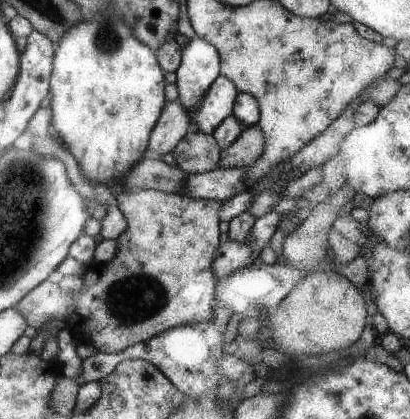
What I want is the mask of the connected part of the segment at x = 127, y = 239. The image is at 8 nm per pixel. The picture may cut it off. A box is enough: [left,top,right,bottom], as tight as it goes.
[16,189,221,353]

